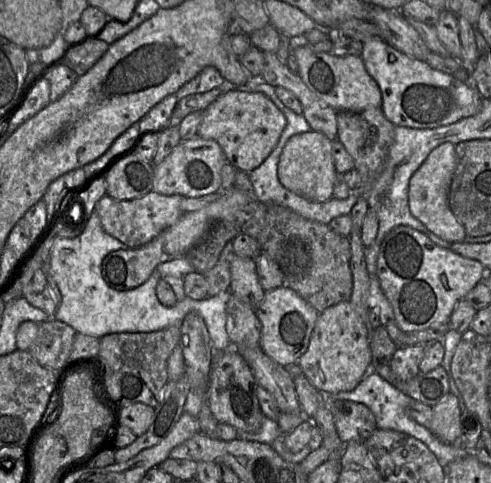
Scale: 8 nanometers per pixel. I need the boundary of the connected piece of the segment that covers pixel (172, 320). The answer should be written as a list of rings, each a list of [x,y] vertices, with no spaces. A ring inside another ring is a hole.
[[[96,210],[85,222],[79,236],[55,240],[49,256],[50,267],[46,277],[56,304],[56,312],[52,318],[68,324],[77,333],[100,339],[113,333],[149,333],[171,326],[181,327],[185,316],[195,312],[204,320],[215,351],[233,348],[226,331],[227,303],[231,292],[221,292],[205,300],[194,300],[186,296],[183,279],[187,274],[195,272],[186,256],[159,264],[150,278],[137,288],[127,291],[110,288],[102,277],[101,263],[111,252],[127,249],[127,245],[103,230]],[[161,278],[172,287],[176,295],[177,302],[174,306],[163,306],[157,298],[156,287]]]

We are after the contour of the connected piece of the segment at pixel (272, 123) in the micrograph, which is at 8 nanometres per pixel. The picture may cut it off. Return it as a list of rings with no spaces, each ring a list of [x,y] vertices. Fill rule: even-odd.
[[[234,89],[221,94],[203,111],[197,135],[216,141],[228,162],[237,170],[250,173],[274,150],[286,123],[284,113],[265,94]]]

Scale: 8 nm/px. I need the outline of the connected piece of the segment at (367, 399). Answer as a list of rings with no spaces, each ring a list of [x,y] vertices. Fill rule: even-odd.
[[[378,373],[365,374],[360,384],[352,391],[339,392],[336,394],[324,394],[326,408],[329,409],[329,403],[346,400],[361,403],[367,406],[375,416],[376,425],[379,429],[389,429],[405,433],[412,436],[424,444],[437,456],[443,467],[448,467],[455,460],[457,453],[462,452],[458,444],[450,445],[439,440],[429,429],[423,427],[412,419],[409,415],[409,406],[412,401],[410,397],[395,388],[391,383],[384,380]]]

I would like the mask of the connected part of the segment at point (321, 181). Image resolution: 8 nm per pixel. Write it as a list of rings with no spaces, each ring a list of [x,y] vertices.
[[[309,131],[290,137],[279,158],[277,175],[280,183],[309,201],[324,203],[333,198],[338,173],[333,161],[332,145],[333,142],[321,132]]]

